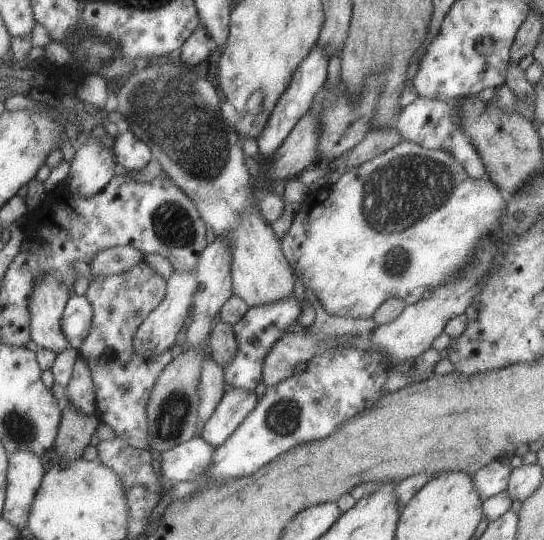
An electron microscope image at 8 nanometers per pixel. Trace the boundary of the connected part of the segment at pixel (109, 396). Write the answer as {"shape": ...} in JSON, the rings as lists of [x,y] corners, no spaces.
{"shape":[[[142,261],[134,268],[119,275],[93,275],[84,295],[91,306],[92,318],[89,333],[81,344],[78,354],[85,360],[93,380],[94,398],[96,399],[95,414],[100,421],[114,431],[118,438],[125,440],[125,443],[133,449],[149,450],[145,408],[157,376],[173,360],[173,356],[170,356],[170,352],[166,351],[157,357],[143,359],[134,354],[132,339],[140,323],[151,313],[153,308],[161,303],[165,292],[166,280],[163,280],[152,268],[147,266],[145,261]]]}

